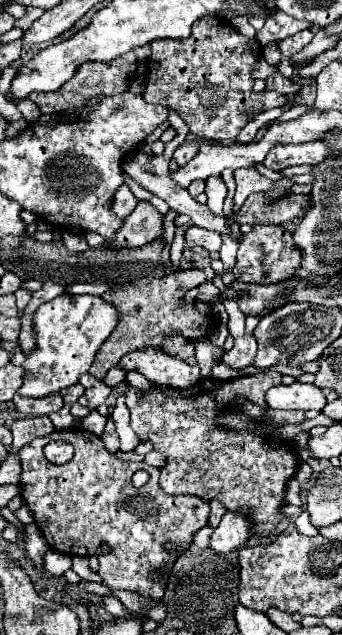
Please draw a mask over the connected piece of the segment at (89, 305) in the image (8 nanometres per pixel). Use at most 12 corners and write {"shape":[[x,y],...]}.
{"shape":[[60,295],[34,313],[20,395],[78,383],[116,329],[116,307]]}

